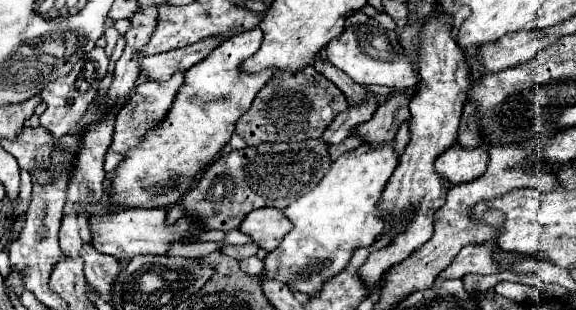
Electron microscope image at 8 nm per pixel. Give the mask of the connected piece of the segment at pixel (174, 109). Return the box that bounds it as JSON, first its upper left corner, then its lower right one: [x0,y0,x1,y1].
[109,27,275,209]

